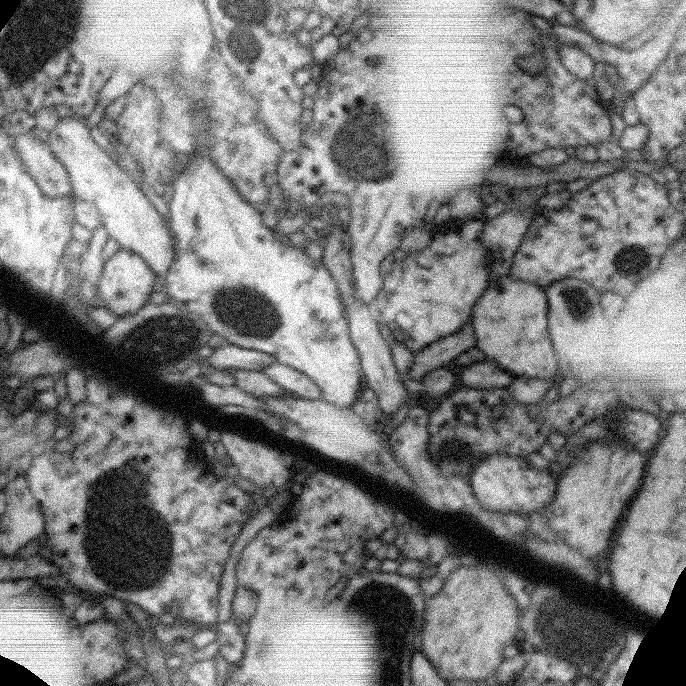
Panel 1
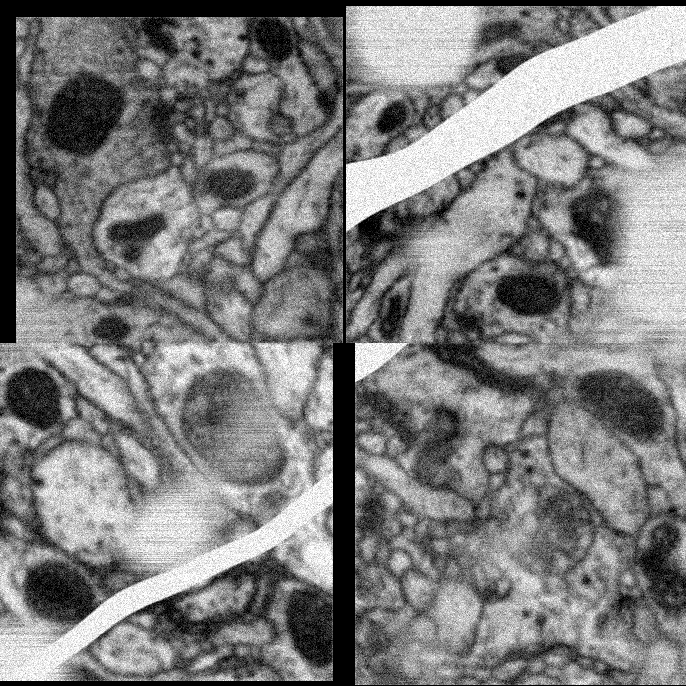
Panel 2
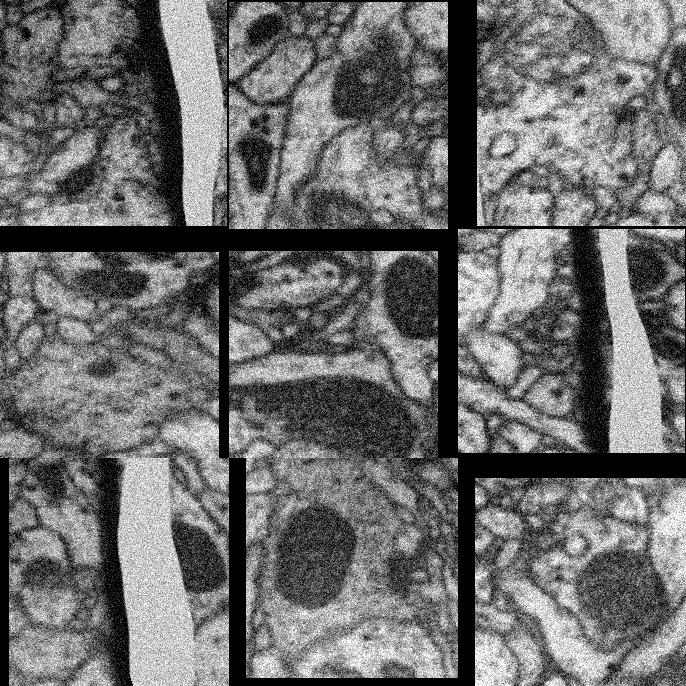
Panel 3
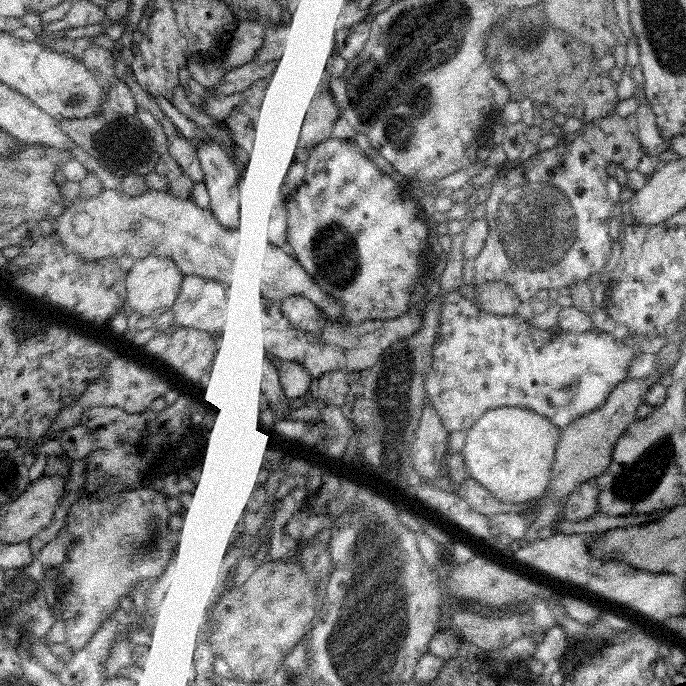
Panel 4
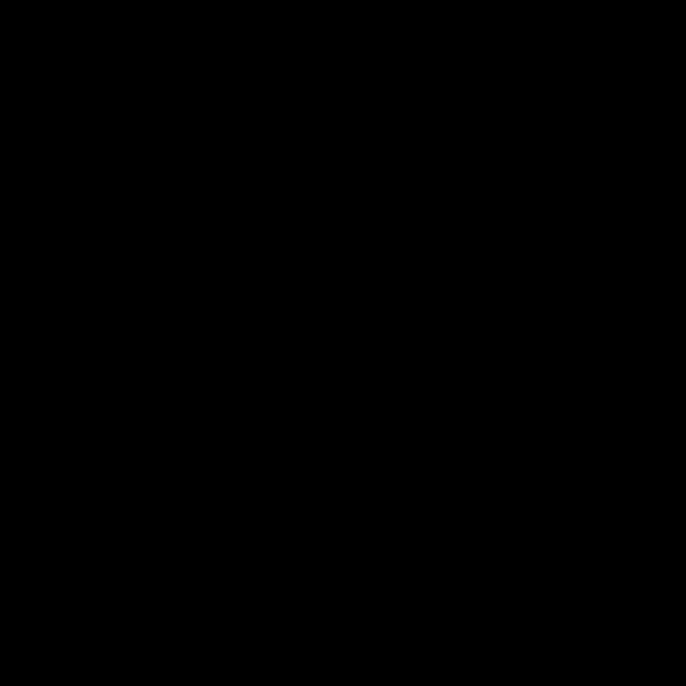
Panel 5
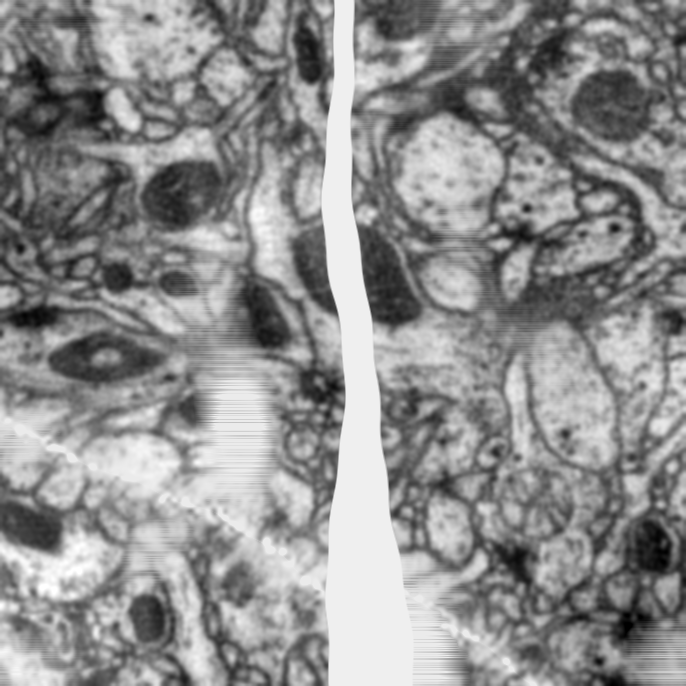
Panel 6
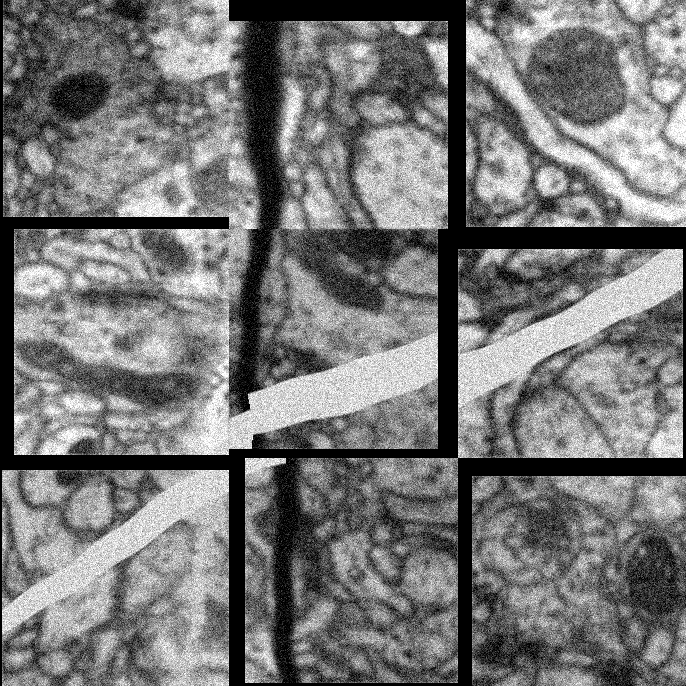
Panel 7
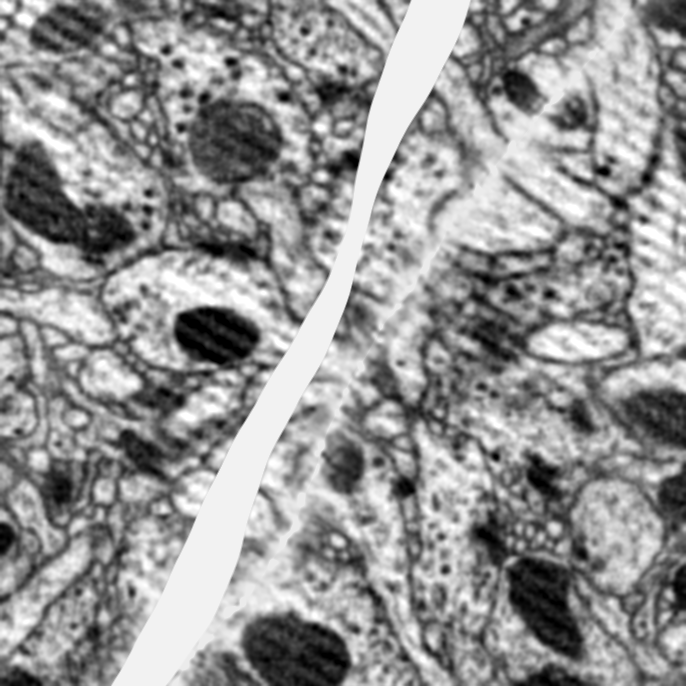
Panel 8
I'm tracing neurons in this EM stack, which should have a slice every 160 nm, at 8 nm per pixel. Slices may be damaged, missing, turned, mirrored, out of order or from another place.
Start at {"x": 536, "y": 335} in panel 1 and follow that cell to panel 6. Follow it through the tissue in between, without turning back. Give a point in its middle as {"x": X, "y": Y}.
{"x": 446, "y": 173}

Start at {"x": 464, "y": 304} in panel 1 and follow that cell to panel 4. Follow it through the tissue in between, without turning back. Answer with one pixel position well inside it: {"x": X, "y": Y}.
{"x": 479, "y": 366}

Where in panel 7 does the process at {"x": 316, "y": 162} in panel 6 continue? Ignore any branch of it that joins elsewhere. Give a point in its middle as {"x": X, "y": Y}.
{"x": 140, "y": 354}

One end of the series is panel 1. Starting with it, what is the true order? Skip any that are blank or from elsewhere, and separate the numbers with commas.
1, 8, 4, 3, 2, 7, 6

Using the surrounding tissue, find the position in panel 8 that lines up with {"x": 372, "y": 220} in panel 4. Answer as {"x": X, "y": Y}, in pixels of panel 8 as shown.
{"x": 184, "y": 289}

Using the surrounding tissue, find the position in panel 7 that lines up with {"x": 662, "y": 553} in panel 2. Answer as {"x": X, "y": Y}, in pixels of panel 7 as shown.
{"x": 655, "y": 558}

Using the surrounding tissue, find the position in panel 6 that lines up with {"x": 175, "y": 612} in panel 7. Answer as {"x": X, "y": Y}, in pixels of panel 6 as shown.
{"x": 129, "y": 588}

